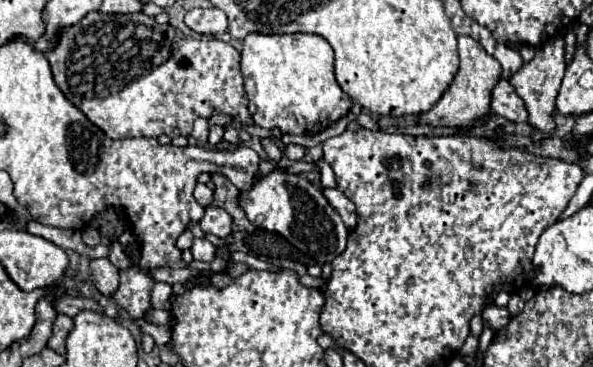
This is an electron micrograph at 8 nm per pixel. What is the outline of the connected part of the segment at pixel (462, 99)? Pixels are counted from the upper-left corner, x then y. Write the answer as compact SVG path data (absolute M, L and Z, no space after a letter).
M468 35L458 37L458 53L460 53L460 69L450 83L450 87L444 91L440 101L426 113L418 115L418 125L432 125L432 127L464 127L472 119L482 117L488 113L490 103L490 91L500 79L500 63L490 57L478 41L474 41Z

